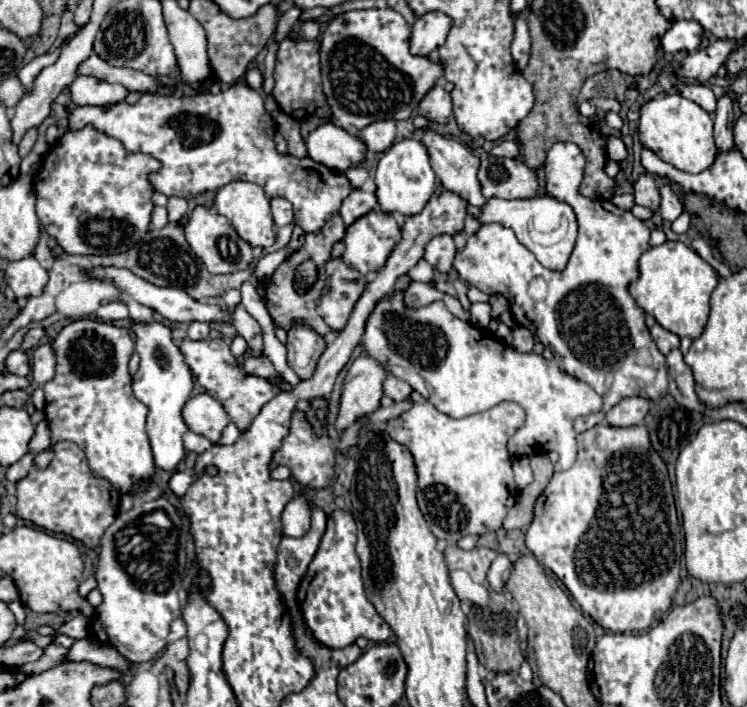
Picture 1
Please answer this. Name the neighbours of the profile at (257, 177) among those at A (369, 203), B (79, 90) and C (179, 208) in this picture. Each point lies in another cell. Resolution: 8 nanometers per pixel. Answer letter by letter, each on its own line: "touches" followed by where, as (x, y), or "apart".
A: touches (343, 199)
B: touches (96, 105)
C: touches (179, 197)

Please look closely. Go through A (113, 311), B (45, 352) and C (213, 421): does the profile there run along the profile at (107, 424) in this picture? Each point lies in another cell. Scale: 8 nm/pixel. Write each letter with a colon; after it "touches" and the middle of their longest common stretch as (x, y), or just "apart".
A: touches (102, 319)
B: touches (54, 363)
C: apart

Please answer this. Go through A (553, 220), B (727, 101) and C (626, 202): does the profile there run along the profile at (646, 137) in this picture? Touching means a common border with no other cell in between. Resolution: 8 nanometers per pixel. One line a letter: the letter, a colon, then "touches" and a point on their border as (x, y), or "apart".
A: apart
B: touches (713, 134)
C: apart

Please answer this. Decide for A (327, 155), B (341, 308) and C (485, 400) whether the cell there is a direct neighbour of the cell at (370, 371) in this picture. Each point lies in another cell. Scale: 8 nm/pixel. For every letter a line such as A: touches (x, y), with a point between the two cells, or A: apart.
A: apart
B: apart
C: touches (377, 361)

